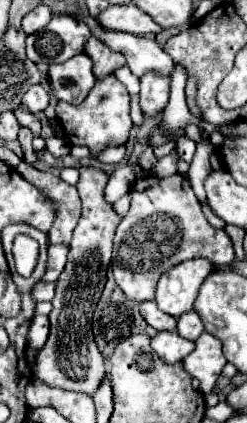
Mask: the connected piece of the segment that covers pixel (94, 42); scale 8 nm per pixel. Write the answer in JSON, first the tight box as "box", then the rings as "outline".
{"box":[84,37,124,77],"outline":[[[90,37],[84,51],[90,55],[94,61],[94,75],[96,77],[106,77],[108,73],[114,73],[118,67],[124,65],[124,55],[118,51],[112,51],[106,43],[102,43],[98,37]]]}

